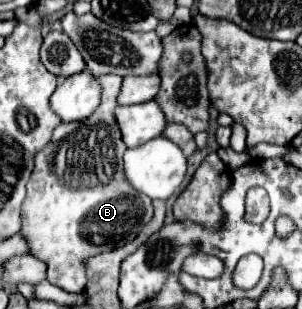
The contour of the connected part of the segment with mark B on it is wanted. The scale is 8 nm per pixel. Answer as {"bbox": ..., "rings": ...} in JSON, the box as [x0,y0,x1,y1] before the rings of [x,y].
{"bbox":[21,75,153,293],"rings":[[[105,75],[97,77],[103,87],[101,95],[101,105],[93,111],[83,121],[71,121],[71,123],[61,123],[53,137],[51,143],[45,147],[35,157],[35,173],[29,179],[27,185],[27,199],[23,205],[23,227],[21,231],[25,233],[29,241],[31,253],[47,263],[47,279],[49,283],[71,291],[79,293],[87,287],[87,265],[85,261],[93,255],[99,255],[103,251],[121,247],[123,243],[129,243],[139,235],[139,231],[151,221],[153,217],[153,205],[151,199],[137,189],[131,187],[131,183],[125,177],[123,171],[123,153],[127,151],[127,145],[121,139],[121,129],[115,119],[115,107],[117,95],[121,91],[123,77],[117,75]]]}

